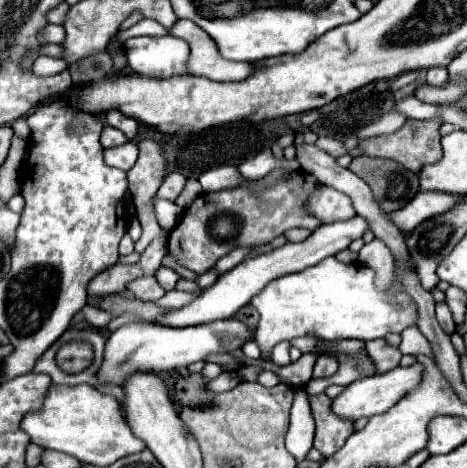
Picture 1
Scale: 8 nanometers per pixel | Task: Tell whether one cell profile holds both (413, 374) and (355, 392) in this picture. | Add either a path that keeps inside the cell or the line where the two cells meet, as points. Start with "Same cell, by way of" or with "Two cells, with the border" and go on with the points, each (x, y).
Same cell, by way of (384, 383)

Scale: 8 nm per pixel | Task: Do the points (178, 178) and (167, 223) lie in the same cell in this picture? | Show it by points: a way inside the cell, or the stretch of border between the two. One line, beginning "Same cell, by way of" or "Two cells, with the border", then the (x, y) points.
Two cells, with the border (154, 201), (168, 200), (171, 202), (175, 202)

